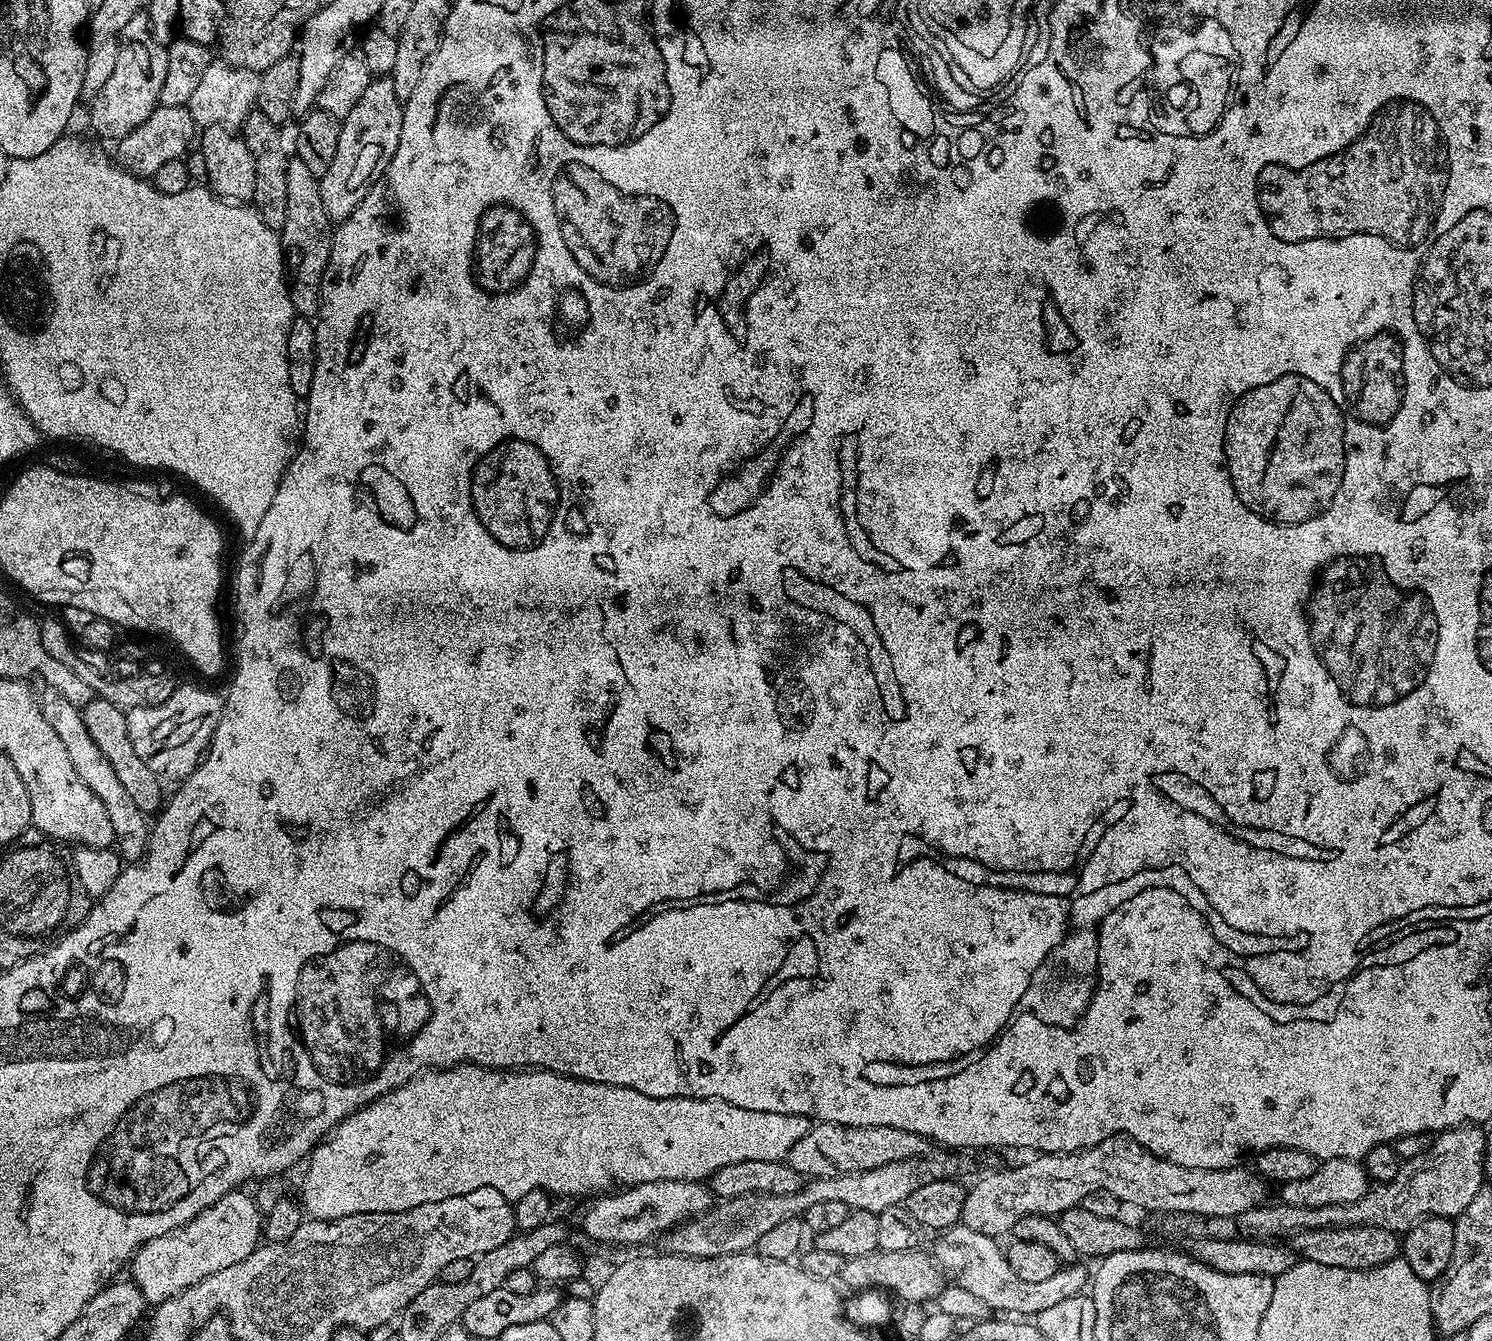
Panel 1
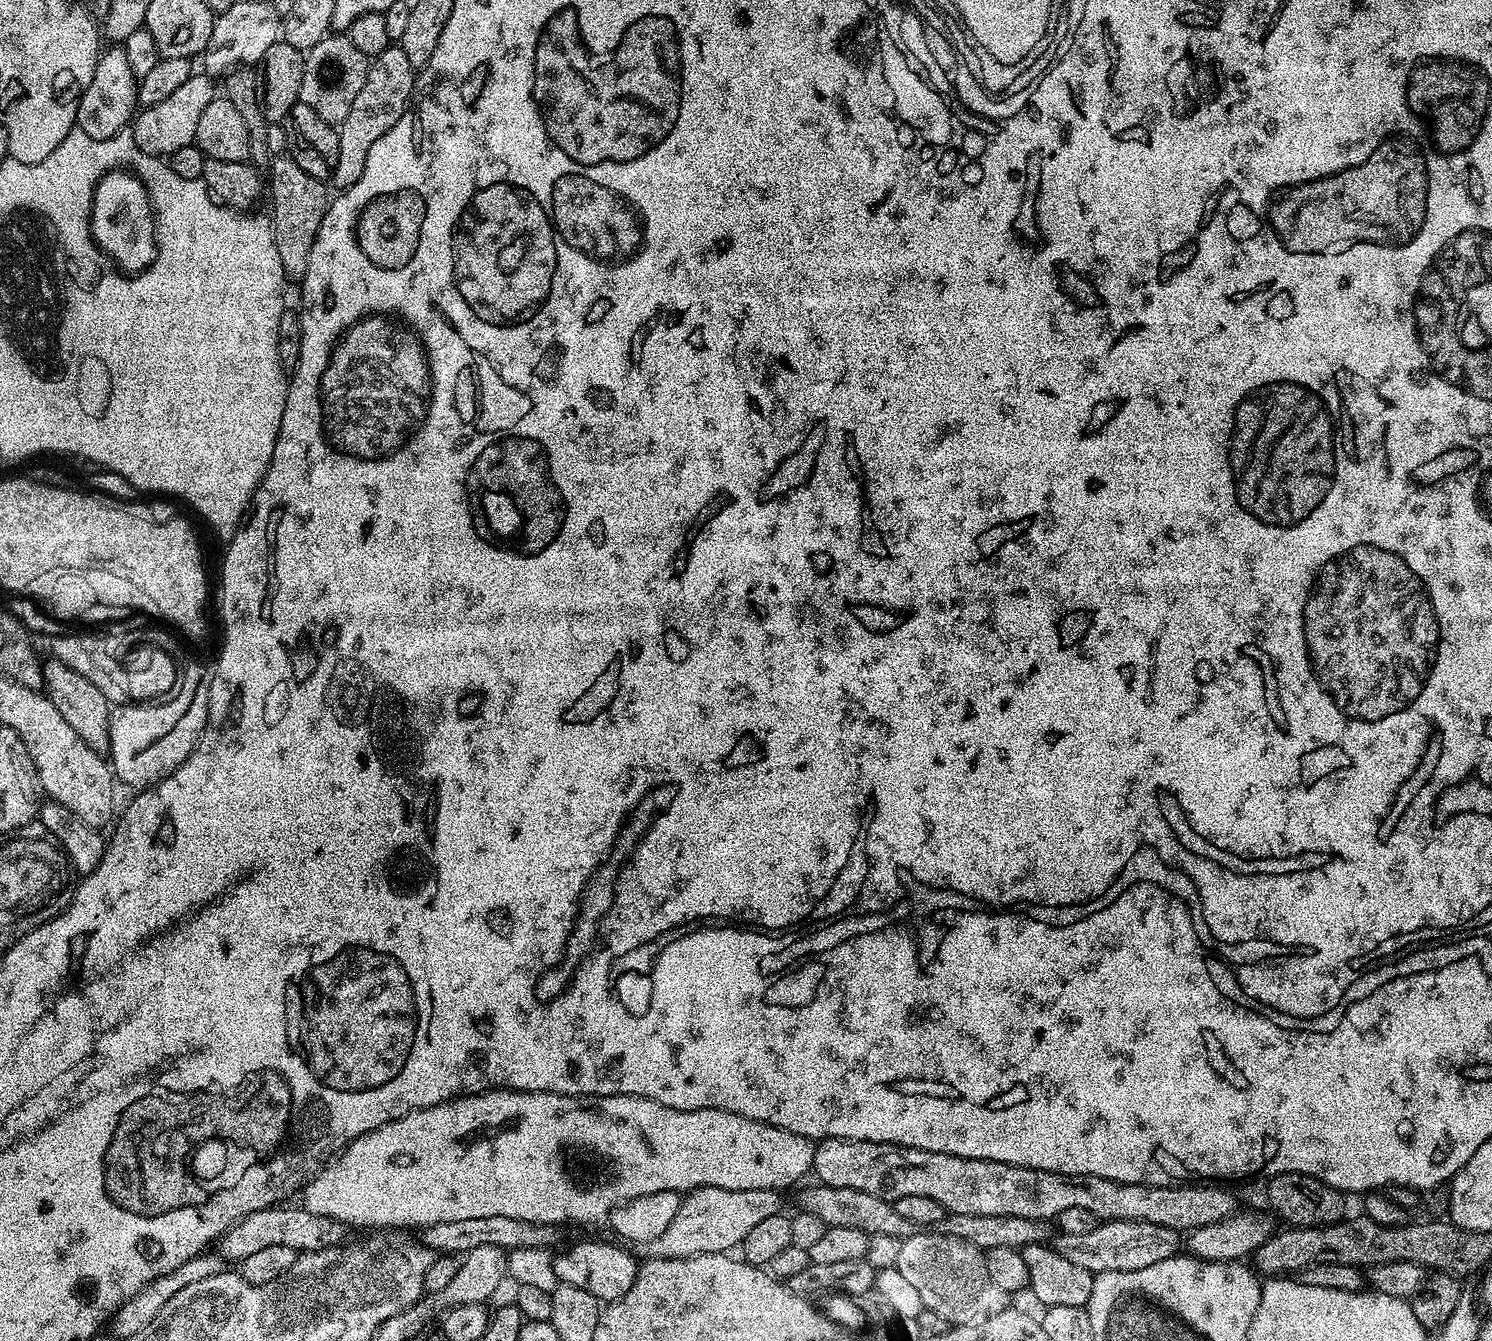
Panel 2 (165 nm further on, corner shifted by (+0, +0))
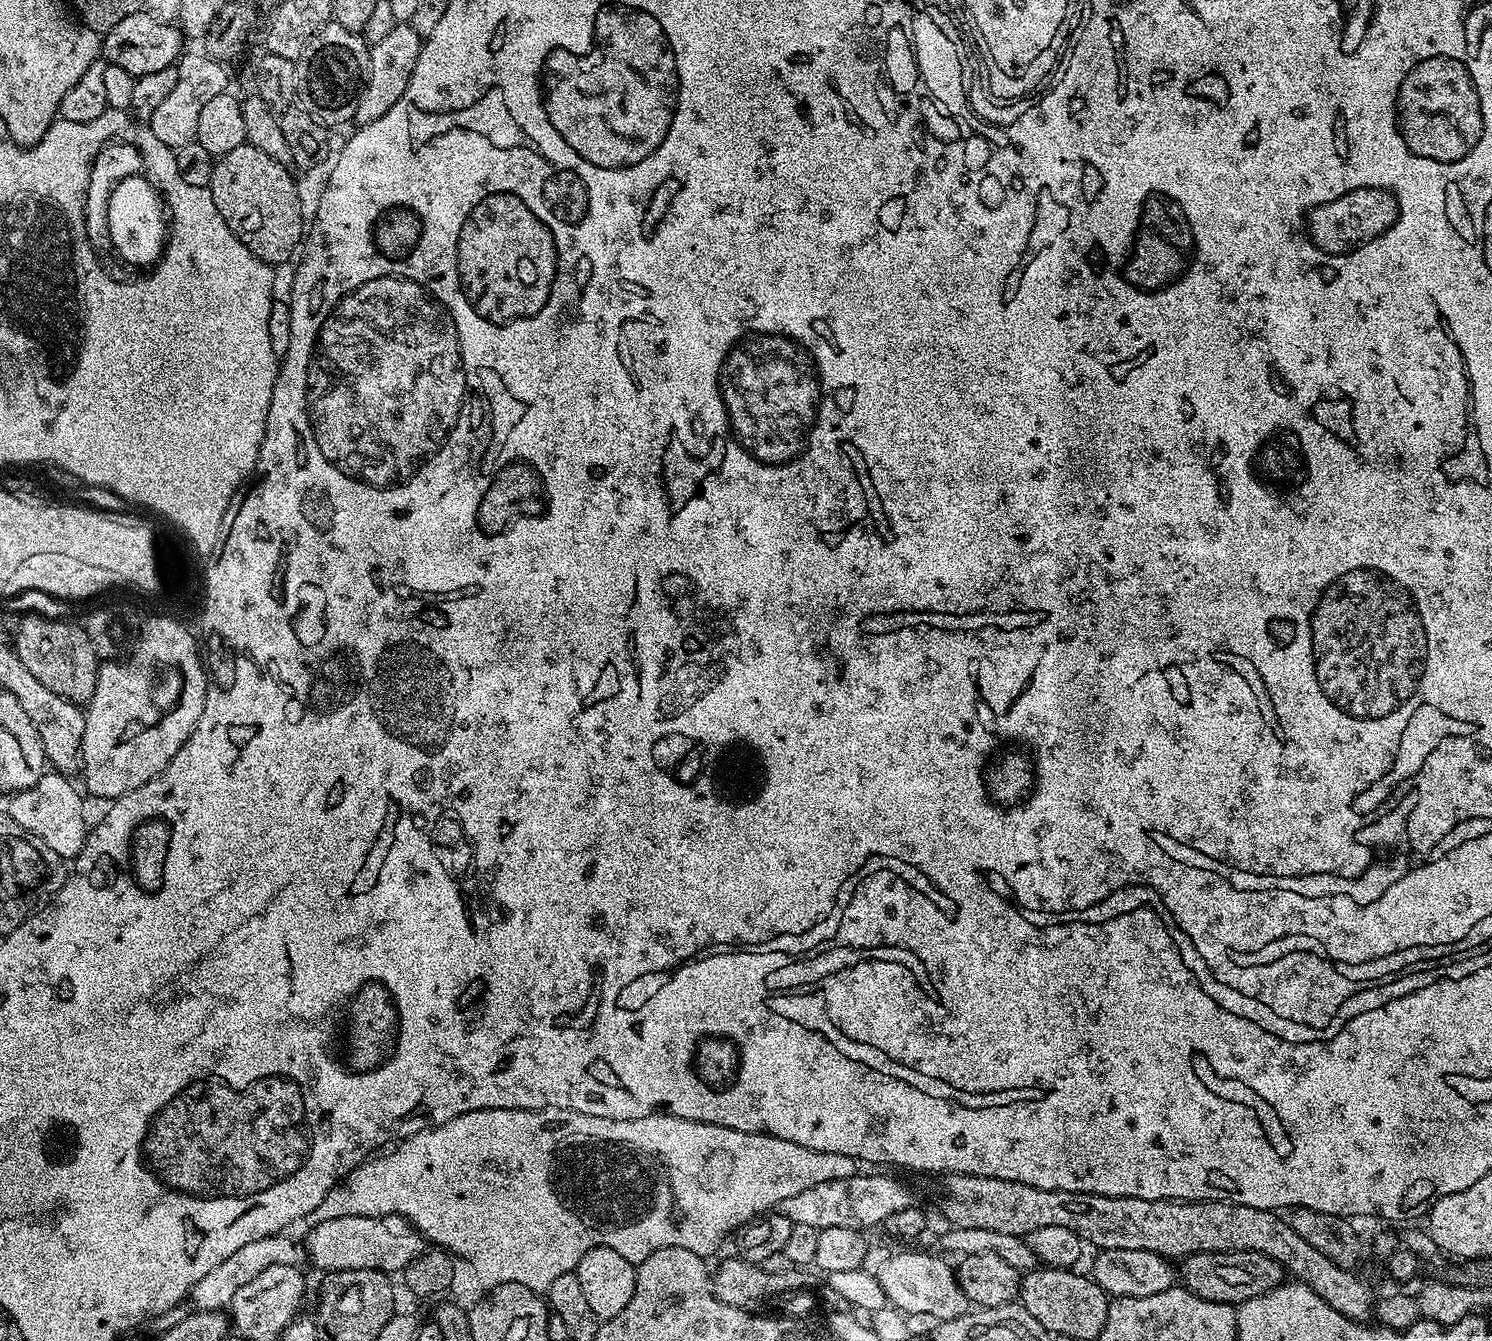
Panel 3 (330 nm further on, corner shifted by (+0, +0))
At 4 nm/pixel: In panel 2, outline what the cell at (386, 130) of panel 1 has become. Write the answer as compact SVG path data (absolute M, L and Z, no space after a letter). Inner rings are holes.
M389 46L386 50L382 50L382 54L371 57L366 83L363 84L358 98L354 98L354 102L350 105L350 114L346 114L346 118L338 125L340 134L338 166L330 177L331 183L337 184L337 189L348 188L354 182L358 182L358 178L362 178L362 174L366 170L366 154L370 154L370 146L374 142L378 142L378 138L382 138L382 134L386 134L402 118L402 114L408 108L414 95L417 75L417 68L412 65L410 58L406 58L406 50L402 50L399 46Z

